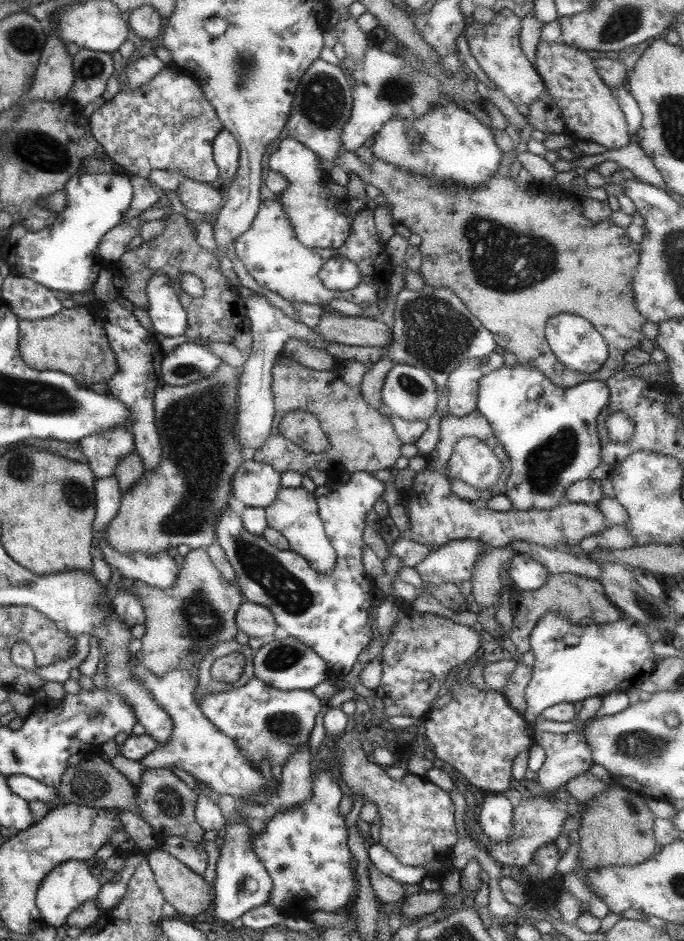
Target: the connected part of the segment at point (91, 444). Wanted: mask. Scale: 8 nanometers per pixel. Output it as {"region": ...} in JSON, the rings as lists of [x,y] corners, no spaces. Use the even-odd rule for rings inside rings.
{"region":[[[125,426],[86,436],[78,444],[95,477],[114,476],[116,464],[134,450],[133,435]]]}

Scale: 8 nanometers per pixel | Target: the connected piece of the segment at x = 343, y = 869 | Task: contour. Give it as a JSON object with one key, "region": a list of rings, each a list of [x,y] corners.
{"region":[[[325,763],[315,779],[312,780],[312,795],[309,801],[289,811],[276,812],[271,819],[264,821],[264,829],[260,835],[252,833],[250,845],[261,864],[272,880],[270,899],[267,904],[280,908],[287,917],[312,919],[316,915],[330,915],[346,904],[353,888],[351,871],[349,871],[350,850],[346,845],[348,832],[344,817],[340,815],[338,804],[343,796],[344,788],[339,781],[334,781],[333,774]]]}

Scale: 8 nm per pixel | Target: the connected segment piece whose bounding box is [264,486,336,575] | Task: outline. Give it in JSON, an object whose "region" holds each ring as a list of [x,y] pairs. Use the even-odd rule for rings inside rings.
{"region":[[[303,487],[277,489],[275,498],[264,508],[267,527],[273,528],[289,544],[289,551],[301,556],[313,571],[325,575],[334,568],[336,555],[325,537],[323,524],[317,513],[314,494]]]}

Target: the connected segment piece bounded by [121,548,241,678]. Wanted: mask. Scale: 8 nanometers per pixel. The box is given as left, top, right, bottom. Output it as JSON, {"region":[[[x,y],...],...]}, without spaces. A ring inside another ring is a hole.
{"region":[[[203,548],[191,549],[183,557],[175,583],[169,589],[155,590],[140,581],[121,579],[121,588],[139,602],[145,613],[141,649],[134,655],[137,663],[159,678],[171,670],[197,672],[199,663],[218,642],[233,640],[237,634],[235,613],[241,605],[236,586],[226,582],[213,567]]]}

